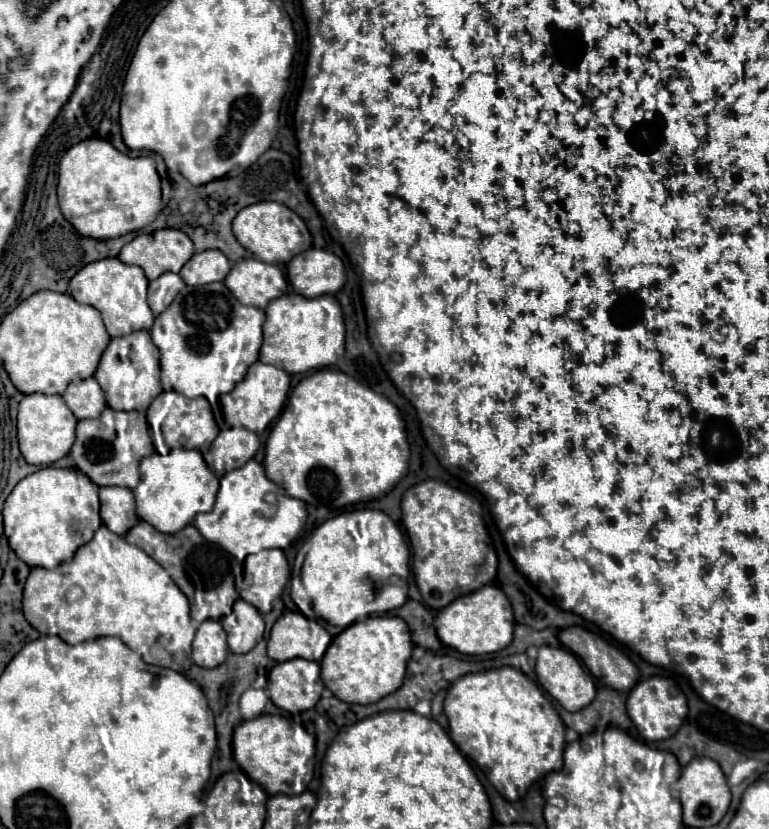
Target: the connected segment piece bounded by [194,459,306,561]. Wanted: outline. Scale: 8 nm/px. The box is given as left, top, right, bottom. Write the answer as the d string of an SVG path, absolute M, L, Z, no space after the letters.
M248 461L242 469L234 469L220 479L220 491L216 495L216 505L208 513L198 513L194 527L206 541L214 541L238 561L246 555L258 553L260 549L286 549L300 533L306 523L306 505L270 481L264 467L257 461Z

